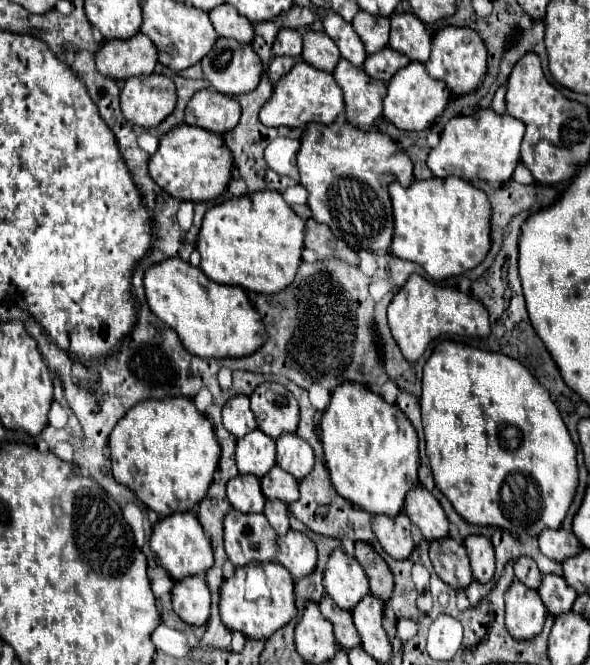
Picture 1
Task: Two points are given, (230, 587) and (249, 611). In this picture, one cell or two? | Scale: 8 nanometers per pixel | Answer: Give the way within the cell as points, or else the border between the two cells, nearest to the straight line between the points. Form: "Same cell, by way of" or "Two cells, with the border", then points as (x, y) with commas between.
Same cell, by way of (245, 607)

